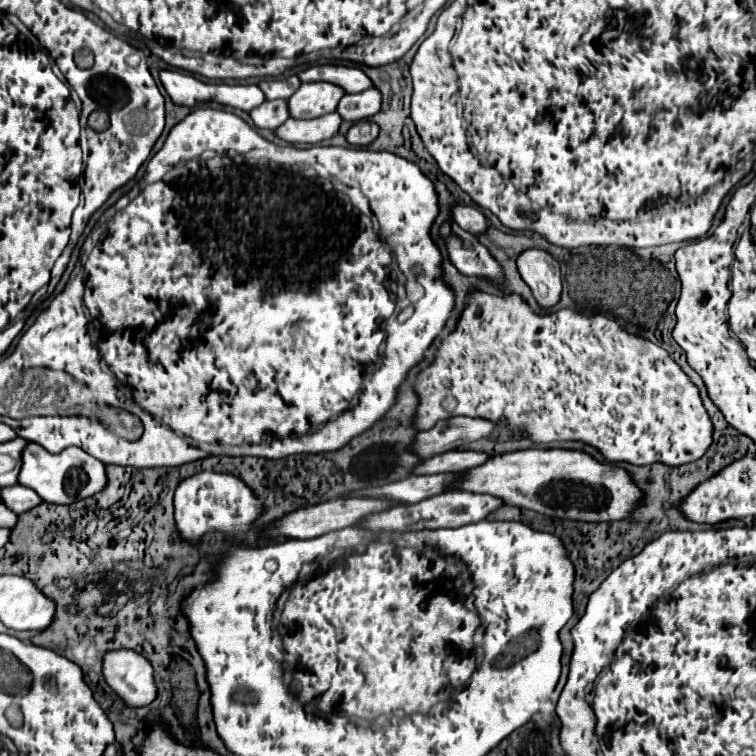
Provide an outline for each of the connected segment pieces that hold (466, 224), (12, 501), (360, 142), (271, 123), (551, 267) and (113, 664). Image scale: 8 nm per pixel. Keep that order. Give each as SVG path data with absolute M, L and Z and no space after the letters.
M454 206L452 218L458 226L462 226L462 230L472 232L474 236L480 236L484 234L484 230L488 230L488 218L480 210L470 206Z
M8 486L8 488L2 488L2 502L10 508L10 510L16 510L16 514L24 514L32 508L36 508L38 504L42 504L42 500L38 498L36 492L24 488L24 486Z
M360 120L356 122L348 134L346 134L346 140L352 144L352 146L368 146L370 142L376 140L380 128L376 126L376 122L372 120Z
M266 100L262 106L254 108L250 116L258 128L276 130L290 118L290 110L286 100Z
M544 250L522 252L518 256L518 270L542 308L550 308L560 302L562 294L560 266L548 252Z
M112 650L104 654L102 672L106 684L130 708L142 708L156 700L158 686L148 658L136 650Z

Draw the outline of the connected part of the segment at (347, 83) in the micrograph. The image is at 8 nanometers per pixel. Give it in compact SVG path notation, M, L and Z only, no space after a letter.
M314 64L308 66L298 74L302 82L332 82L344 88L348 94L364 92L372 88L372 80L356 66L342 66L342 64Z

